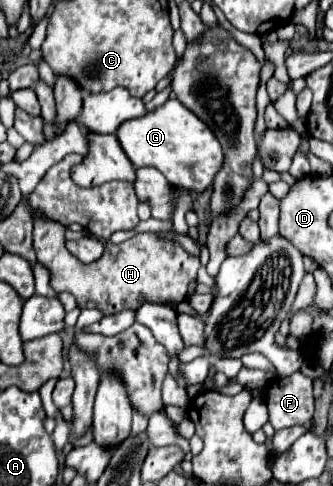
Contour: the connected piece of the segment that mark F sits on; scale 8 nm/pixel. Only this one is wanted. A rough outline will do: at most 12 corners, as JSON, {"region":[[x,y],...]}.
{"region":[[297,372],[265,390],[277,431],[315,414],[313,382]]}

